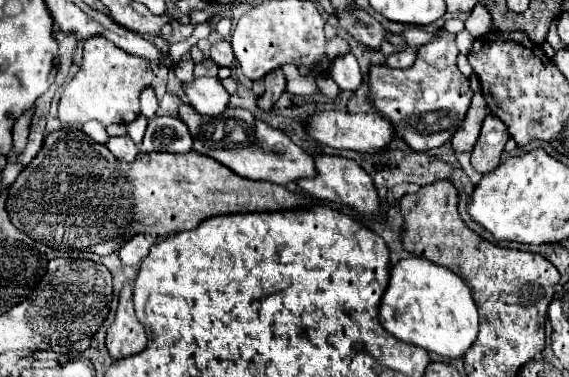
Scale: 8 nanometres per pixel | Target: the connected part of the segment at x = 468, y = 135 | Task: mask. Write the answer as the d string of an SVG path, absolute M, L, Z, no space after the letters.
M474 93L472 97L472 103L468 107L468 113L466 113L466 119L462 121L462 125L458 127L458 131L454 133L454 137L450 139L452 143L452 149L456 153L464 153L464 151L472 151L478 135L480 135L480 127L482 127L482 121L484 117L490 113L490 109L486 107L484 99L482 99L482 93Z

